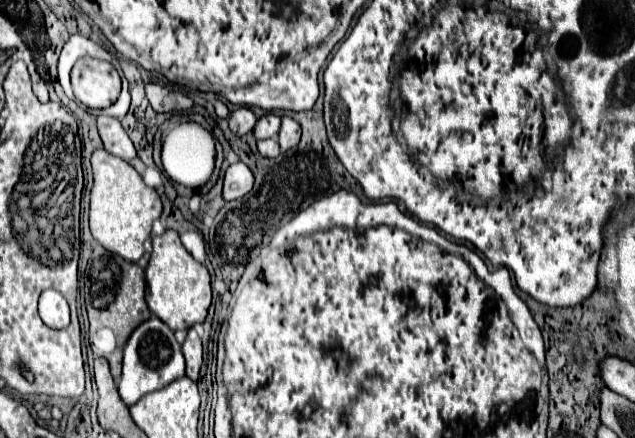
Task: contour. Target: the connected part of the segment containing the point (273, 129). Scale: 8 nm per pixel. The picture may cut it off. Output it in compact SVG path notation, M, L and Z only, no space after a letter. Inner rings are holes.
M269 113L257 121L253 133L257 139L269 139L269 137L277 137L279 127L281 127L281 117Z

